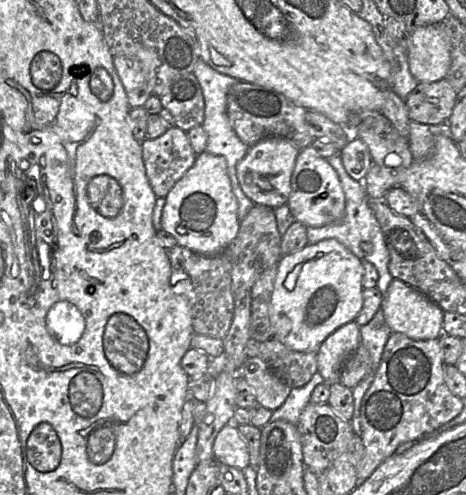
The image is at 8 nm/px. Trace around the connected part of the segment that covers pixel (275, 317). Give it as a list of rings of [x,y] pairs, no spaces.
[[[333,238],[282,255],[270,304],[274,338],[294,351],[317,352],[330,334],[359,314],[363,274],[362,260]]]

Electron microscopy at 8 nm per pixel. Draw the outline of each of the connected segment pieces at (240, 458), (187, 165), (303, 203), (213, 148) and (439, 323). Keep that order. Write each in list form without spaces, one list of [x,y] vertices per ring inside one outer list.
[[[229,423],[220,430],[213,443],[213,455],[219,464],[240,470],[249,466],[248,447],[241,437],[237,425]]]
[[[176,127],[169,128],[155,139],[141,142],[143,161],[147,177],[157,197],[166,197],[175,184],[193,166],[197,154],[194,152],[187,132]]]
[[[309,147],[300,149],[291,179],[289,208],[296,221],[307,227],[321,227],[340,220],[345,212],[345,196],[337,172],[329,162]]]
[[[199,59],[194,67],[193,74],[200,83],[205,103],[204,121],[201,125],[207,133],[207,145],[205,151],[214,155],[225,157],[228,165],[228,174],[231,180],[232,190],[238,200],[238,209],[241,210],[245,198],[249,198],[242,190],[237,176],[237,164],[249,151],[250,146],[243,143],[235,133],[227,114],[227,94],[237,79],[214,70],[202,59]]]
[[[393,279],[383,296],[381,309],[390,330],[413,340],[430,340],[442,335],[444,311],[419,290],[398,279]]]

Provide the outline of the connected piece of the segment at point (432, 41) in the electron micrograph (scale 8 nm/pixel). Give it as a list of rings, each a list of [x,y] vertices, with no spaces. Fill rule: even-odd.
[[[442,23],[416,28],[407,49],[409,70],[418,82],[437,82],[445,78],[450,65],[450,41]]]

